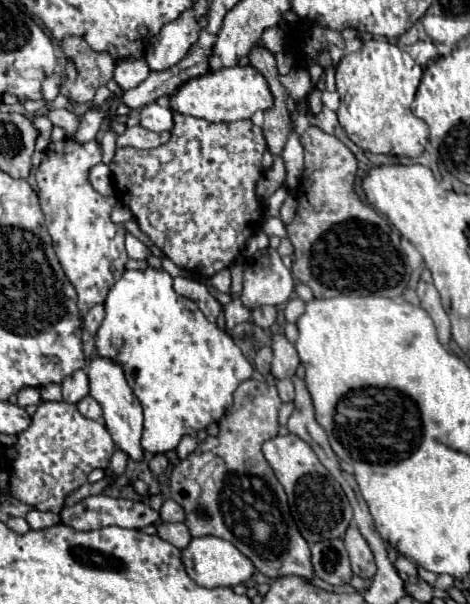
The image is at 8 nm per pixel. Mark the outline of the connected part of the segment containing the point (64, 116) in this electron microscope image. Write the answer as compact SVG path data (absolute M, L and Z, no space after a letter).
M51 110L47 114L47 118L53 122L53 126L61 126L69 136L73 136L77 132L79 126L79 116L69 112L69 110Z

